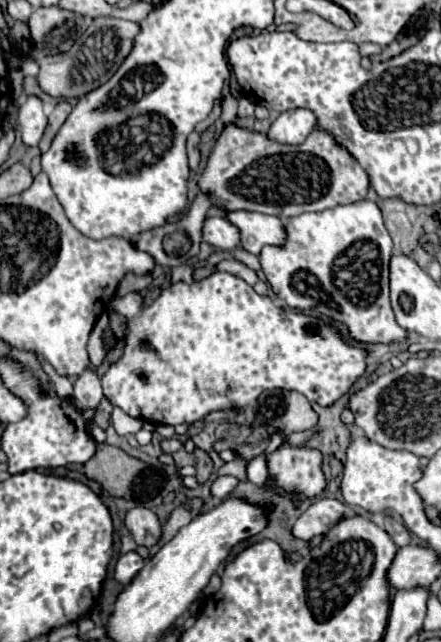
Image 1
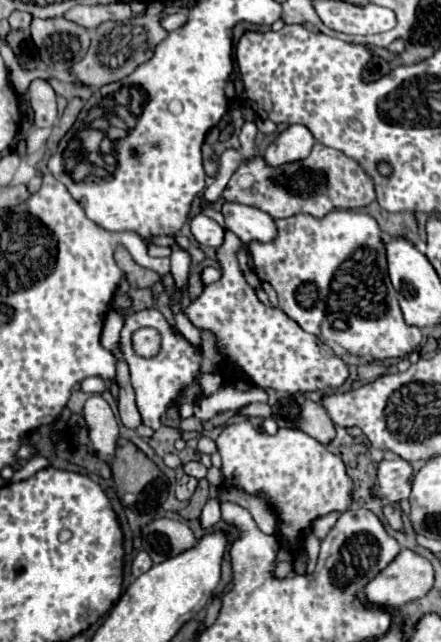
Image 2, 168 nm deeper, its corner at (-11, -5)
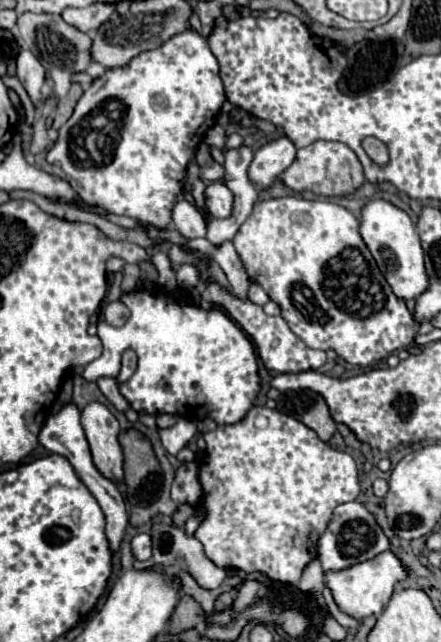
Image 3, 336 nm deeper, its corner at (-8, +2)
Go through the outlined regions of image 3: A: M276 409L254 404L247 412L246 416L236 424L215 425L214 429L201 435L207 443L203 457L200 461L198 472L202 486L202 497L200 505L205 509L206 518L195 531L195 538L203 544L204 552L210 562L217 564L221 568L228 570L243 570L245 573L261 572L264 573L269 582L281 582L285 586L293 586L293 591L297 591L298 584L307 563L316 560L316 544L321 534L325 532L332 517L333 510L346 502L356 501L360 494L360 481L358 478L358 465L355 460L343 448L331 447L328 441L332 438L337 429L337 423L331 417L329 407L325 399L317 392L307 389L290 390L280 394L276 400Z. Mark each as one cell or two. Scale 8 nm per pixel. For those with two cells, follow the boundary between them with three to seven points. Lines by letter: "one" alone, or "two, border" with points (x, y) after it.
A: two, border (276, 409), (292, 415), (310, 427), (327, 443)

